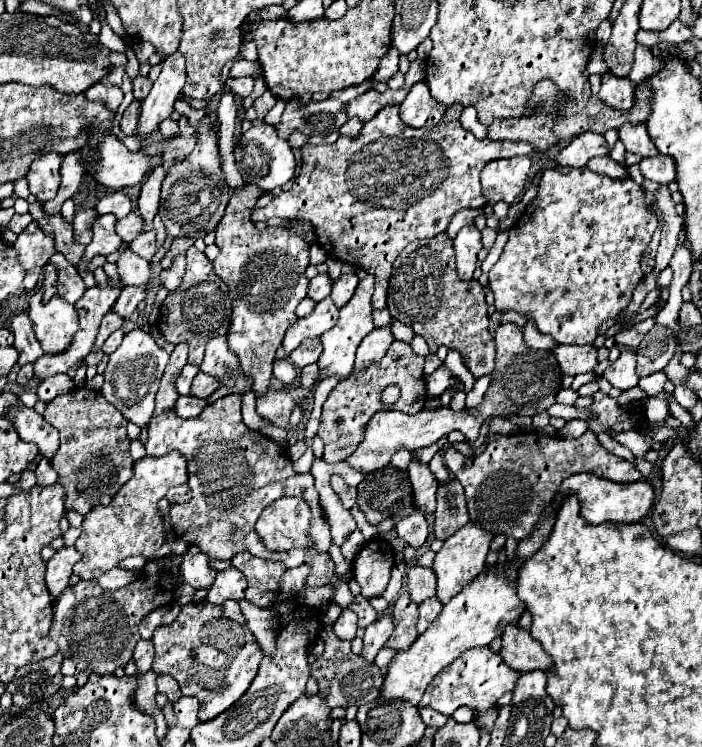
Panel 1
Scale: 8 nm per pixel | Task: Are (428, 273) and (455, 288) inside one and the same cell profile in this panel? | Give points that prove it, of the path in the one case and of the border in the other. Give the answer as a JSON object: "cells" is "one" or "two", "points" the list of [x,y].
{"cells":"one","points":[[438,280]]}

